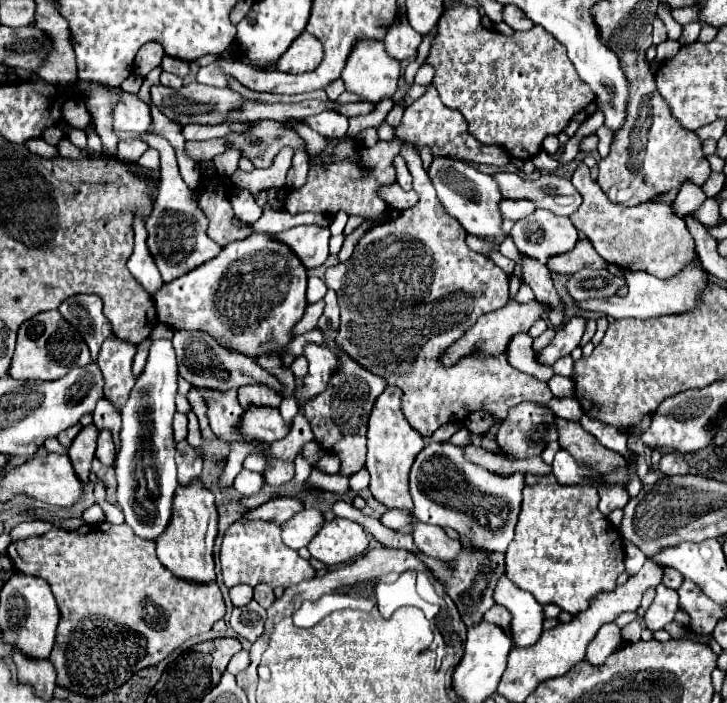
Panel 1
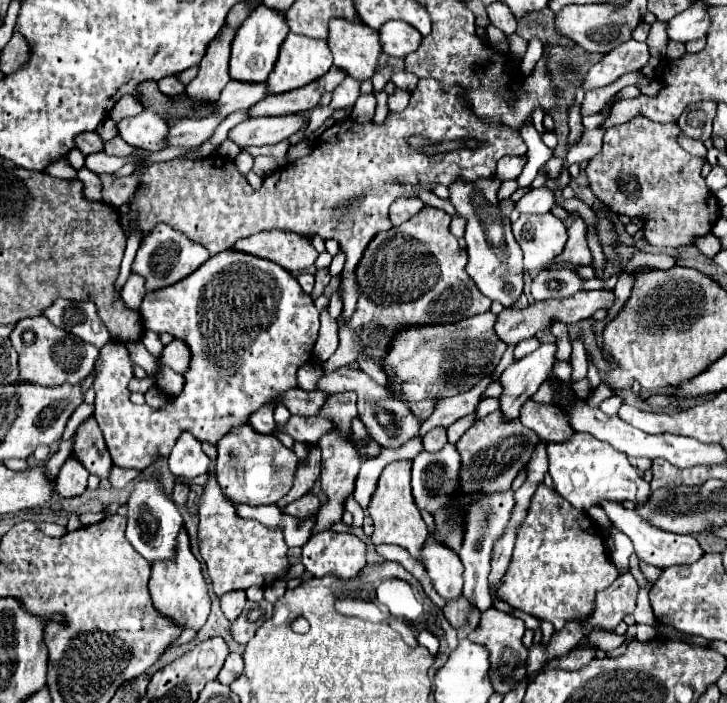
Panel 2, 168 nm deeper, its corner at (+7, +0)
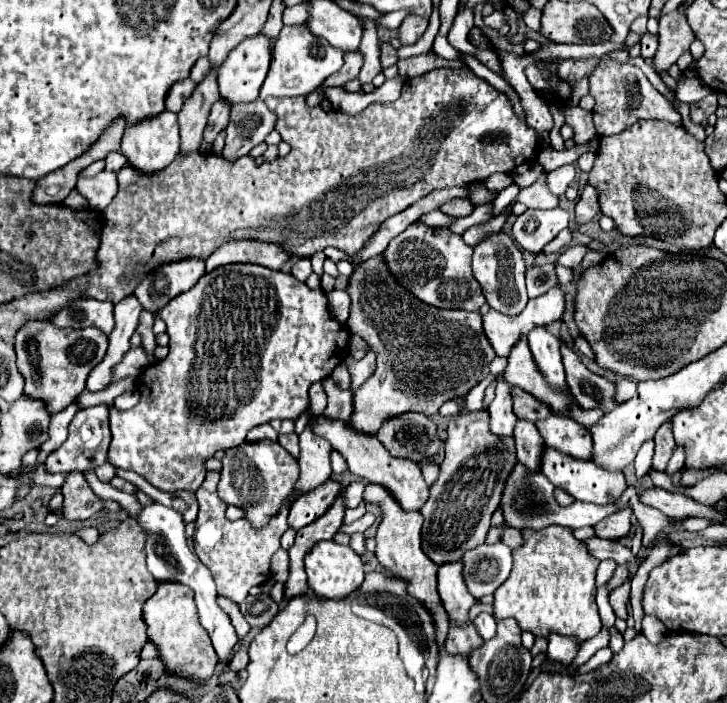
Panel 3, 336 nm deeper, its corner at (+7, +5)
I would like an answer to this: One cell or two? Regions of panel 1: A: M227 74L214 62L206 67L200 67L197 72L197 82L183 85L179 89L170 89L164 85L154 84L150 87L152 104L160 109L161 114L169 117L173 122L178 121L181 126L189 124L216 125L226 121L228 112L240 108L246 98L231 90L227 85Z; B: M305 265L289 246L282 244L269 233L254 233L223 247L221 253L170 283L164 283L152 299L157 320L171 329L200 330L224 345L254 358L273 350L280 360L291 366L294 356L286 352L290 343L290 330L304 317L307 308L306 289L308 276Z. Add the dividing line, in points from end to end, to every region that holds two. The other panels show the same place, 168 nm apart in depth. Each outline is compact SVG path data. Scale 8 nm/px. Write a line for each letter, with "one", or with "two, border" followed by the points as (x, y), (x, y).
A: two, border (197, 82), (211, 86), (227, 87)
B: one

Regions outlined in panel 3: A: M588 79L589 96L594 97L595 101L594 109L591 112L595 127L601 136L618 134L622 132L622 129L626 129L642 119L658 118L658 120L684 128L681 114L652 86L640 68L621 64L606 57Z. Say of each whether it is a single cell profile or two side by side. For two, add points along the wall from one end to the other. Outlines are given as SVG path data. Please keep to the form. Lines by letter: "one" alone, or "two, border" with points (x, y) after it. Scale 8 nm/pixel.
A: one

